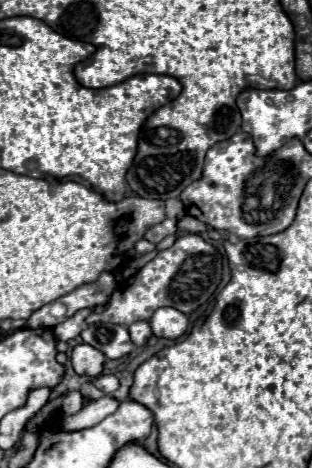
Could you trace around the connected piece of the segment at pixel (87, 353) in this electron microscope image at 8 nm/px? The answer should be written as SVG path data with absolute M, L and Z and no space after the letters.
M80 343L72 349L70 361L74 365L74 371L78 375L90 375L96 377L102 373L102 365L104 365L104 355L100 351L96 351L92 345L88 343Z

